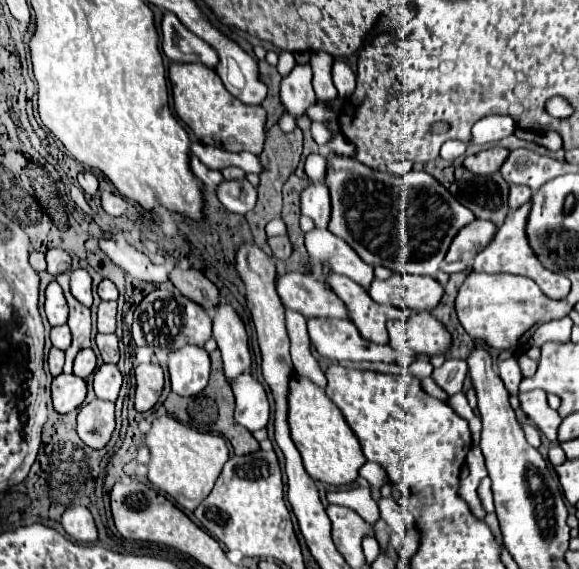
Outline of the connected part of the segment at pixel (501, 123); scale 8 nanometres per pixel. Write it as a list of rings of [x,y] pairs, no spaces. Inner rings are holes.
[[[484,116],[472,128],[474,144],[492,144],[514,134],[516,124],[510,116]]]

